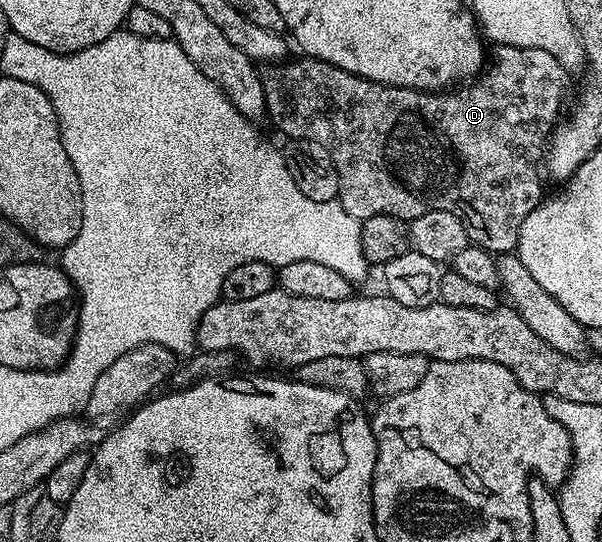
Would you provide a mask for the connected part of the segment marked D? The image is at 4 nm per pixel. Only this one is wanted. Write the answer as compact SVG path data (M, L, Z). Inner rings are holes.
M499 45L496 52L498 52L498 58L490 66L487 64L478 76L467 84L470 85L467 89L454 87L449 91L423 91L405 89L399 85L376 83L355 73L344 71L327 61L317 61L315 57L305 55L299 56L299 61L287 59L281 63L271 64L267 68L270 70L262 73L268 121L271 121L286 136L286 139L311 141L324 147L324 151L328 151L340 179L337 200L344 207L344 211L348 211L348 215L355 217L359 223L367 221L372 215L392 215L409 223L420 215L428 215L428 211L452 211L452 215L456 215L465 223L467 238L473 244L486 249L492 255L513 254L518 248L518 236L524 219L528 219L530 212L544 200L544 192L542 193L544 173L540 166L543 164L544 150L554 131L554 126L563 116L562 104L566 101L566 88L570 85L568 79L570 77L567 70L546 51L540 51L534 47Z

